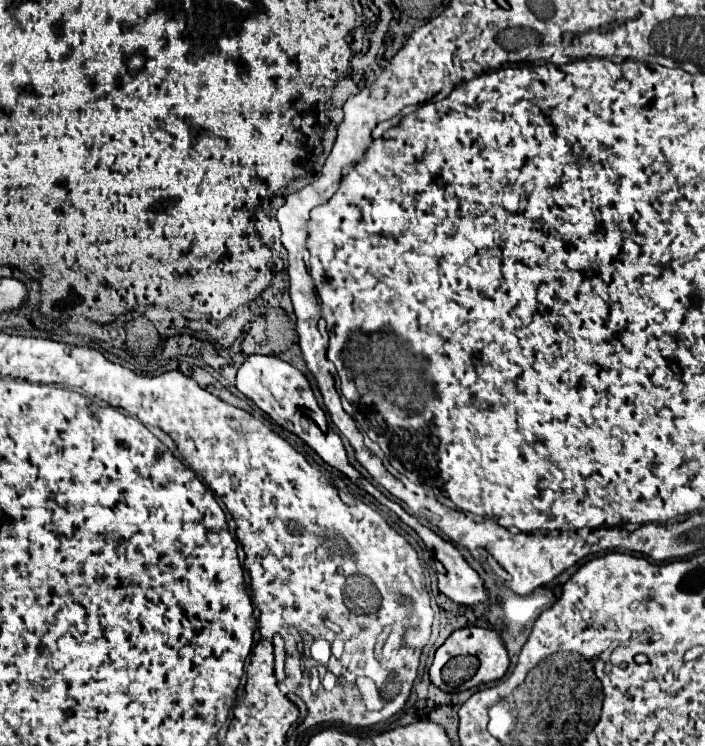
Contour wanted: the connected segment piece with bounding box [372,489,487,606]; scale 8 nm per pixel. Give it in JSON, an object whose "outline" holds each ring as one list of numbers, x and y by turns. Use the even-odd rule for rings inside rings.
{"outline":[[378,489,376,492,372,492,372,495,375,497,377,501,379,501,382,505,387,506,389,510,395,512,407,526,411,526,417,534,419,534,419,538,425,542,425,546,433,552,433,556,435,556,435,560,437,562,441,562,443,566,445,566,445,570,447,570,447,574,437,573,438,580,438,589,441,594,445,594,447,598,451,598,453,602,457,602,457,604,479,604,479,602,483,602,483,600,487,600,487,590,485,590,485,586,483,586,483,580,481,580,481,576,465,562,465,558,459,554,459,550,451,544,451,542,445,542,441,536,437,536,435,532,431,532,429,528,425,528,423,524,419,524,411,514,407,514,397,502,393,502,387,498,384,494,382,494]]}

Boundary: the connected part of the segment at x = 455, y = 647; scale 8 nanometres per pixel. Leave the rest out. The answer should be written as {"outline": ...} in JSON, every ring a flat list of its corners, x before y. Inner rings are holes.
{"outline":[[477,626,459,628,459,630,455,630,455,632,453,632,453,634,451,634,451,636,437,648,437,652,435,652,435,660,433,660,431,670,429,670,433,684,439,686,439,688,445,690,445,692,449,692,449,686,445,686,443,680,441,680,441,668,443,668,453,656,459,656,459,654,471,654,471,656,477,656,479,662,481,662,481,666,479,666,475,678,471,678,471,684,465,684,463,690,473,688,473,686,479,686,479,684,495,682,495,680,503,678,503,674,505,674,507,668,509,668,509,654,507,654,507,648,505,648,503,638,499,636,499,632,495,632,495,630,491,630,491,628,477,628]]}

